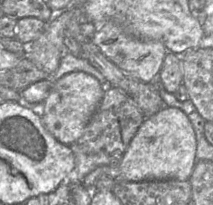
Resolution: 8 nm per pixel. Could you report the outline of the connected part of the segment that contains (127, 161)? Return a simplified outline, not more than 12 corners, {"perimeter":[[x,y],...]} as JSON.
{"perimeter":[[162,107],[123,153],[132,182],[189,180],[196,137],[188,116]]}

